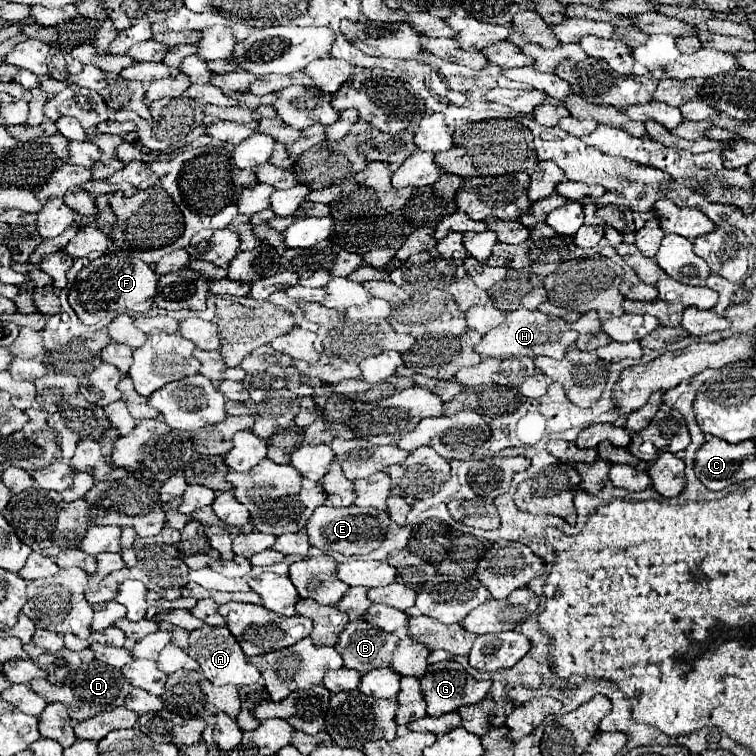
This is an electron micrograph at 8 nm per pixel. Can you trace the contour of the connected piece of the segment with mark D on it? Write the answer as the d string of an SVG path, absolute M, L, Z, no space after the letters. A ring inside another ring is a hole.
M92 661L92 663L84 665L80 671L68 675L62 683L50 683L48 679L36 679L36 681L30 683L30 687L32 687L34 693L40 693L40 697L46 697L48 701L64 703L66 709L68 709L68 715L74 721L88 719L88 717L92 717L100 711L108 711L108 709L114 709L114 707L124 703L126 693L130 691L130 683L122 677L120 669Z

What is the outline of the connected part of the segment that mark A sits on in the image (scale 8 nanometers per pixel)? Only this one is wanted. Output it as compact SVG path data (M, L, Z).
M202 625L200 629L190 633L188 641L190 641L190 645L186 647L186 653L194 661L198 661L200 671L204 673L204 677L208 677L208 681L212 681L212 685L244 687L244 685L252 685L252 683L256 683L260 679L260 671L246 663L244 651L240 649L240 645L236 643L236 639L232 637L232 633L226 627Z

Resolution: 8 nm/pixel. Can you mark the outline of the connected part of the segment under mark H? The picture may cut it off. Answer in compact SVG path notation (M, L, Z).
M516 309L506 313L506 319L490 329L482 341L476 345L476 353L480 357L552 357L552 359L564 359L566 349L578 339L578 333L570 329L570 325L554 315L544 315L540 311L528 311L528 309Z

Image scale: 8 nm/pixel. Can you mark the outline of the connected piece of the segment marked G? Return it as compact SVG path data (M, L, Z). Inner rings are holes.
M440 661L428 667L428 673L420 677L420 687L422 687L422 697L426 701L426 713L432 717L456 711L460 705L472 705L478 703L486 697L492 681L474 681L460 663L456 661Z

